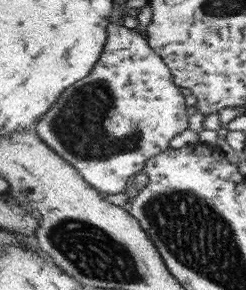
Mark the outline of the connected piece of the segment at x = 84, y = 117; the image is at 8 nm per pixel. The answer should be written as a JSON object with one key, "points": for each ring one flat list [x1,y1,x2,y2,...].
{"points":[[113,23,108,29,108,45,93,73,71,86,36,126,41,139,72,162,104,195,128,193,132,179,145,172,148,161,169,149,171,142,192,125,192,116,189,116,192,100,185,97,182,86,177,85,173,76,172,67,150,45,148,37,126,24]]}

